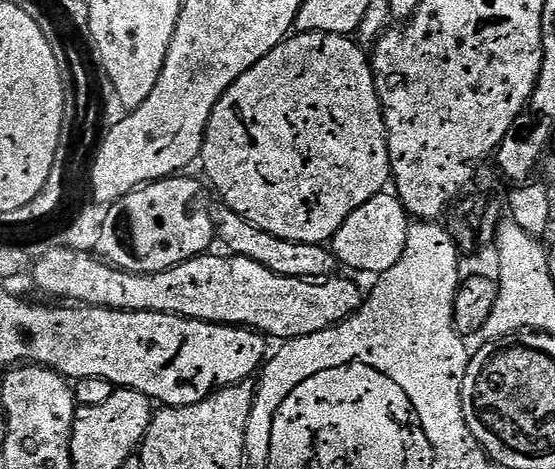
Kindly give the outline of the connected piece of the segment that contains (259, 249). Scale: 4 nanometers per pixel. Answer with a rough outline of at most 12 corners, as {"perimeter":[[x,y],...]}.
{"perimeter":[[232,211],[216,219],[232,255],[282,277],[323,281],[336,256],[318,243],[286,241]]}

